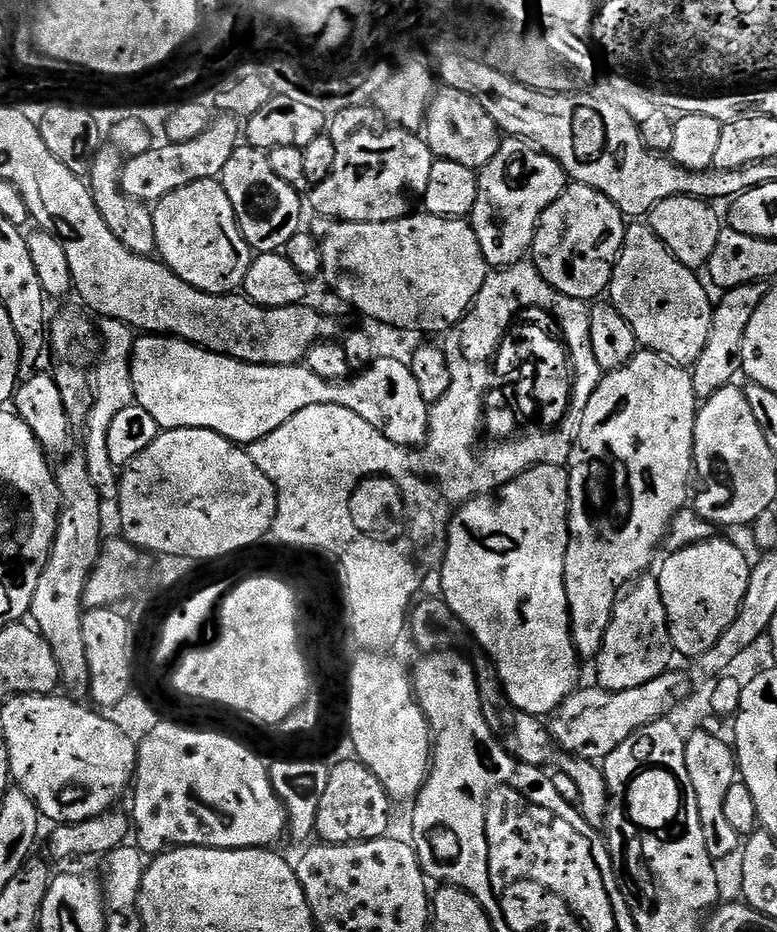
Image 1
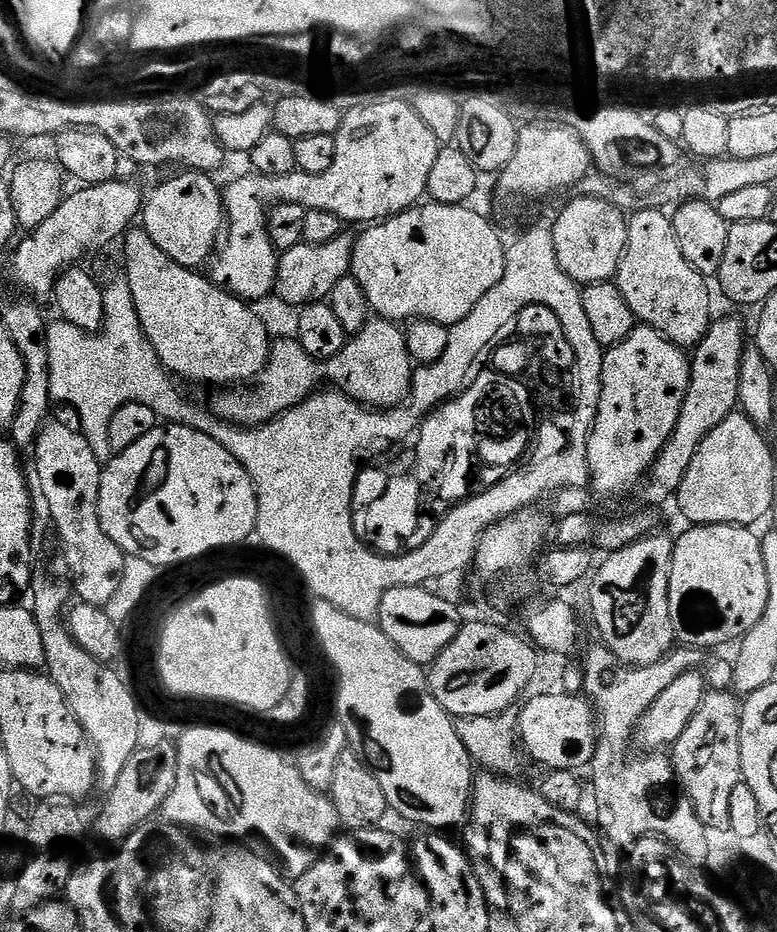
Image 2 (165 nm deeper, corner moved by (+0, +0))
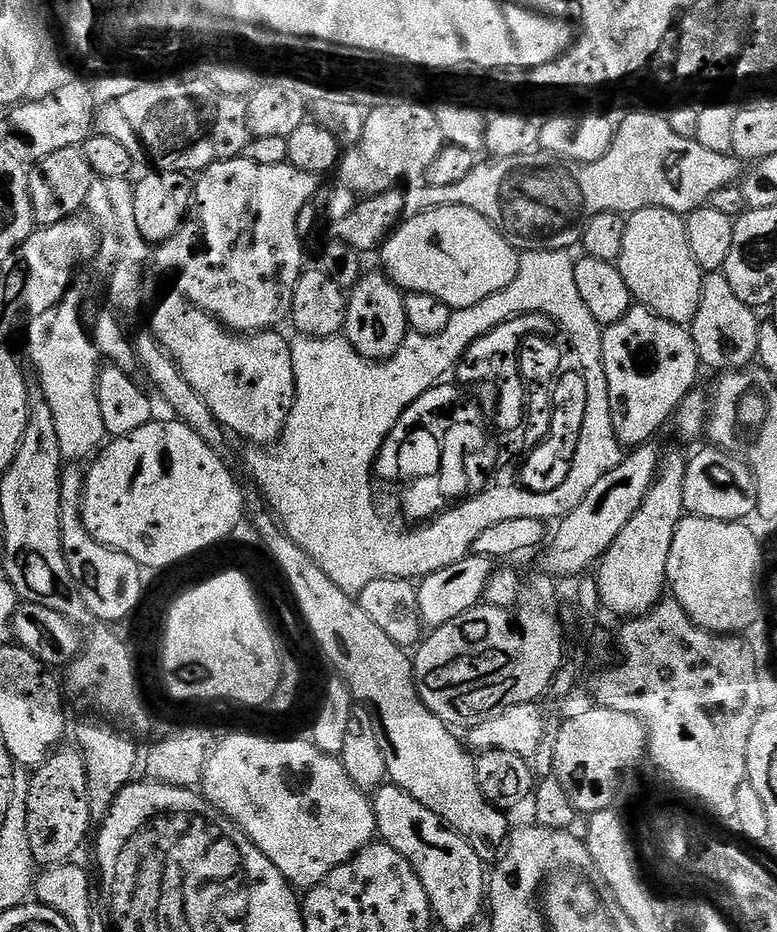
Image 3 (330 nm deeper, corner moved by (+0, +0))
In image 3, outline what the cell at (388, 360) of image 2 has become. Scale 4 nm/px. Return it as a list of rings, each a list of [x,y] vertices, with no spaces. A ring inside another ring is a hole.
[[[383,271],[364,274],[348,296],[348,313],[342,335],[367,360],[389,360],[402,346],[410,331],[406,322],[405,293],[397,288]]]

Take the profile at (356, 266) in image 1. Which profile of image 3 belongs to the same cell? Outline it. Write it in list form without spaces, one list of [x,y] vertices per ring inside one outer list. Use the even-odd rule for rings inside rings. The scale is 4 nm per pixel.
[[[442,206],[411,216],[384,241],[379,249],[379,256],[384,263],[382,265],[384,275],[397,288],[405,293],[434,294],[434,298],[446,302],[446,306],[450,306],[453,310],[478,306],[482,298],[490,298],[490,294],[498,294],[498,290],[506,290],[506,286],[514,282],[514,274],[518,274],[520,265],[520,252],[513,248],[510,241],[493,224],[486,222],[482,214],[474,214],[474,210],[466,210],[466,206]]]

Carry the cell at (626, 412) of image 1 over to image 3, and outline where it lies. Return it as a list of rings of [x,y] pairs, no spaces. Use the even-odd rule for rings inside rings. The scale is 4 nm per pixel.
[[[633,306],[621,320],[604,328],[602,362],[610,385],[614,430],[625,446],[649,443],[655,437],[652,435],[675,417],[676,407],[697,387],[696,375],[702,372],[691,331],[643,306]]]

